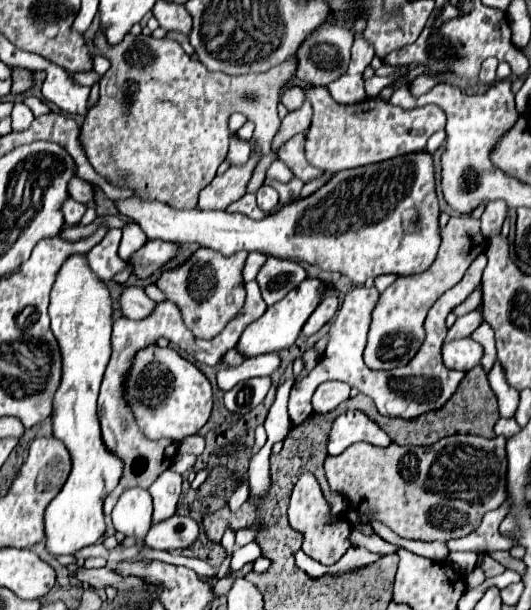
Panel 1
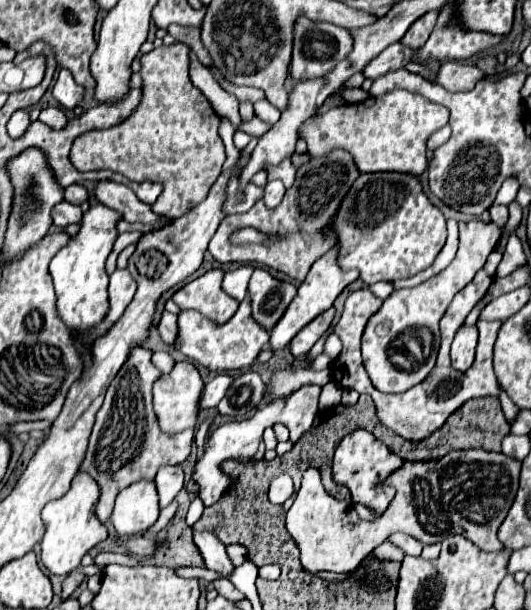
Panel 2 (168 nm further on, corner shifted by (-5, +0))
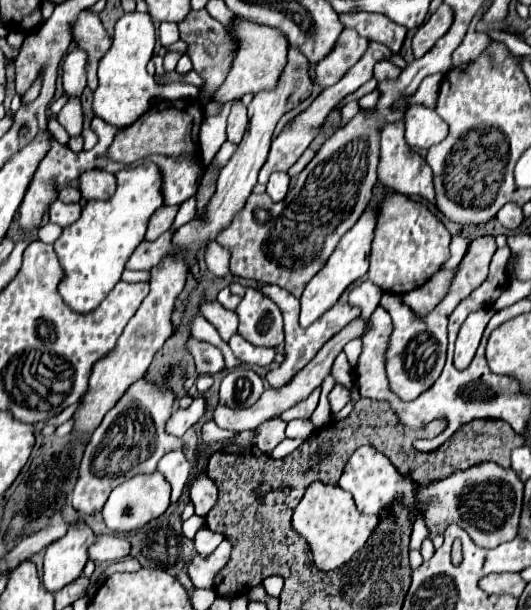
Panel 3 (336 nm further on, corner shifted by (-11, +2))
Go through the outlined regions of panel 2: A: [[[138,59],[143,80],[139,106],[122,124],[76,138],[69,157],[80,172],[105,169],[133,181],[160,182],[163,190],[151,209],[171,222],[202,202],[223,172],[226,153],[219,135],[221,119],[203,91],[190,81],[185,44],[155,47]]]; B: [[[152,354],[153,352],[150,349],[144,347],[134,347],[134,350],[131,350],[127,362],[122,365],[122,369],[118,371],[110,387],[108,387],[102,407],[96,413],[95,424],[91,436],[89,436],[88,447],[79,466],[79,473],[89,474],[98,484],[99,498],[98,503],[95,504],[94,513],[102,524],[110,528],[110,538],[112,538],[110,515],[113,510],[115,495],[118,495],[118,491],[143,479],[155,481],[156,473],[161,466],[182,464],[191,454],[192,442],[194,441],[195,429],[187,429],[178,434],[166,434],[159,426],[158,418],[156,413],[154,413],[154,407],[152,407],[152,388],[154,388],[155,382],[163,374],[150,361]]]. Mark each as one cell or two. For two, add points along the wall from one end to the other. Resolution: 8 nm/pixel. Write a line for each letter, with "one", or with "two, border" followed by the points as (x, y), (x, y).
A: one
B: one

